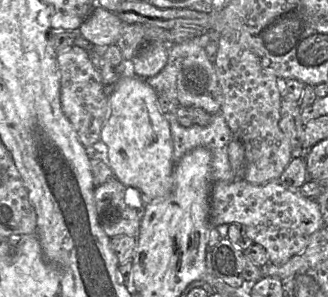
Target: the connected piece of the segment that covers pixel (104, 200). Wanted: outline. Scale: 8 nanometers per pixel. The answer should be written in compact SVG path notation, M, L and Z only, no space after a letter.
M115 177L94 189L98 222L110 239L120 235L136 238L139 232L139 226L145 212L145 206L139 208L129 207L125 202L125 192L126 186L119 182Z

